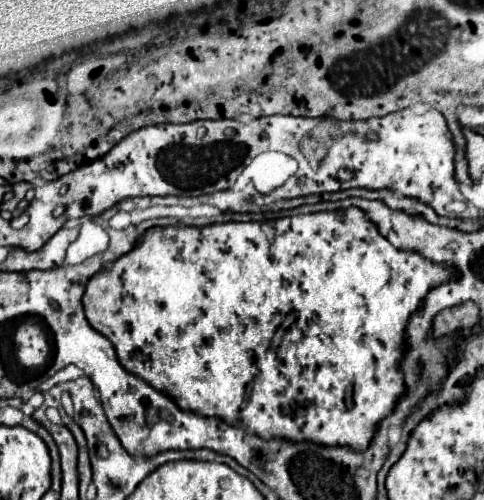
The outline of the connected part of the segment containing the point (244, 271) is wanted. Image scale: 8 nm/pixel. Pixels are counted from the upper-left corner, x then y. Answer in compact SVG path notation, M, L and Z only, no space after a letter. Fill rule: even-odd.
M352 206L348 210L336 212L314 212L314 214L300 214L300 216L286 216L274 222L276 236L272 240L266 238L262 232L260 222L224 222L224 224L210 224L204 228L196 226L156 226L148 228L140 242L116 262L112 262L108 272L94 274L86 284L86 294L82 298L84 314L88 324L106 336L120 360L120 364L136 374L138 378L146 380L152 388L172 398L182 410L194 412L198 416L214 416L224 420L230 426L238 426L244 432L252 432L262 440L282 438L288 442L314 442L326 448L346 446L354 452L362 452L368 448L380 422L392 414L396 404L400 402L405 392L404 372L400 368L404 354L408 352L406 344L406 324L410 316L422 310L426 294L450 280L456 280L456 270L448 264L436 264L422 256L416 250L398 250L392 246L378 230L374 222L368 220L366 212ZM294 312L296 322L288 328L282 342L272 346L272 336L282 324L282 320Z

